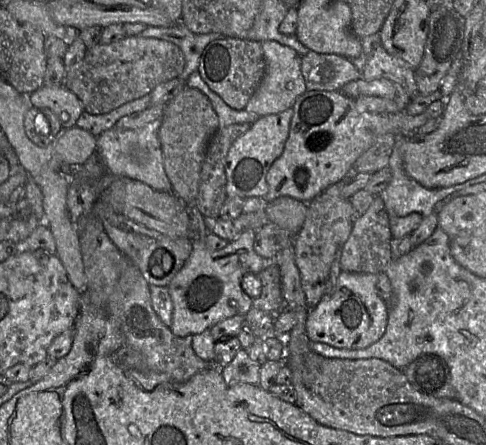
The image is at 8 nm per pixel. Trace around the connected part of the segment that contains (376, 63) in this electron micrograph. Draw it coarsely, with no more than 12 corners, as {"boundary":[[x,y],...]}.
{"boundary":[[373,50],[361,77],[388,79],[411,97],[419,93],[415,69],[389,54]]}

